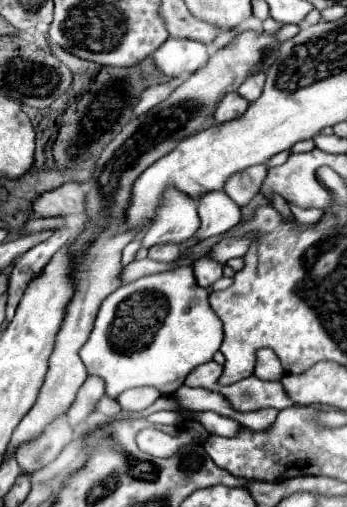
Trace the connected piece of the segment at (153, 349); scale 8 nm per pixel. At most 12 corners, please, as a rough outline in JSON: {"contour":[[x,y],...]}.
{"contour":[[191,266],[119,286],[79,350],[111,398],[173,394],[221,320]]}

